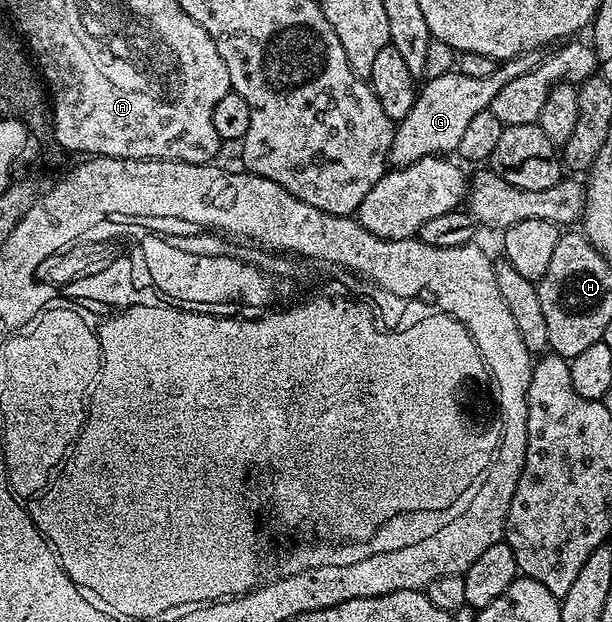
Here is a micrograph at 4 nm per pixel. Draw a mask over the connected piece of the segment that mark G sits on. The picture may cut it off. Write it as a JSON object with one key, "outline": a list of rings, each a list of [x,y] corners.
{"outline":[[[537,49],[525,51],[523,55],[517,55],[511,59],[499,62],[489,77],[468,77],[463,75],[461,71],[453,69],[442,76],[427,78],[424,82],[426,84],[423,87],[421,84],[414,96],[412,109],[408,109],[408,117],[397,120],[394,136],[392,137],[392,145],[390,146],[389,162],[395,168],[404,168],[412,165],[414,162],[419,162],[421,158],[428,158],[430,156],[446,157],[451,153],[457,152],[460,145],[460,137],[464,137],[465,129],[472,122],[472,117],[476,117],[476,113],[489,109],[492,105],[492,99],[496,97],[496,93],[500,93],[508,81],[513,81],[516,77],[521,77],[530,71],[534,71],[543,59],[543,52]]]}

